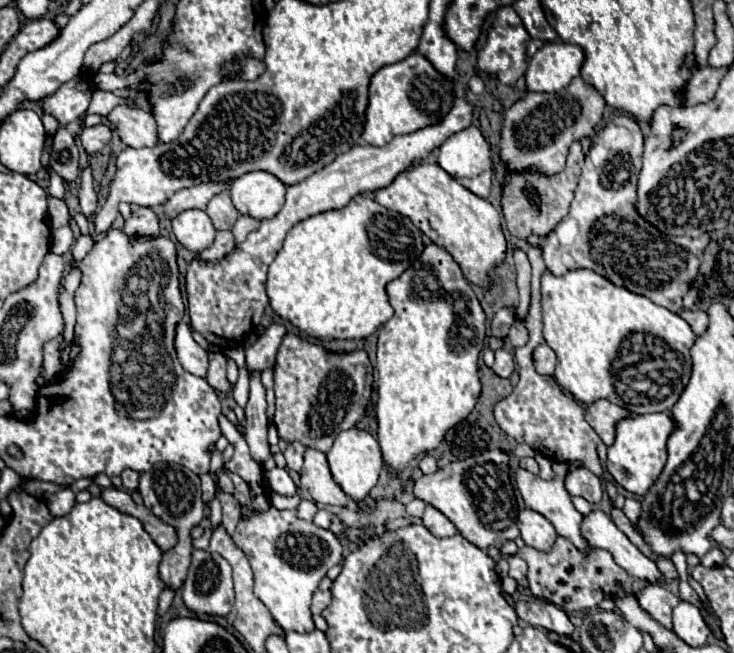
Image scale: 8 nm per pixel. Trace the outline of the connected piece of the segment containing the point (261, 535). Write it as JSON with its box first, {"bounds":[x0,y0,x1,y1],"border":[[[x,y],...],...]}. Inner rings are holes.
{"bounds":[233,507,343,633],"border":[[[269,507],[267,511],[261,511],[261,513],[253,511],[251,517],[241,517],[241,521],[237,525],[237,531],[233,533],[233,541],[247,555],[247,559],[251,563],[251,569],[255,573],[255,595],[265,603],[265,607],[269,609],[273,619],[285,631],[299,631],[299,633],[313,631],[315,625],[311,621],[311,609],[309,609],[311,595],[319,587],[319,581],[327,575],[327,569],[333,567],[333,565],[343,563],[343,543],[341,543],[341,539],[333,531],[317,527],[313,521],[299,519],[297,509],[279,511],[275,507]]]}

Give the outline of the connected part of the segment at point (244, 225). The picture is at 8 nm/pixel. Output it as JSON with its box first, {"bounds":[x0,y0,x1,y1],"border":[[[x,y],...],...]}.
{"bounds":[233,215,261,243],"border":[[[241,215],[241,217],[237,219],[237,223],[233,225],[233,235],[235,235],[235,241],[237,241],[237,243],[243,243],[243,241],[247,239],[247,235],[259,227],[259,223],[261,223],[261,221],[259,221],[259,219],[255,219],[255,217]]]}

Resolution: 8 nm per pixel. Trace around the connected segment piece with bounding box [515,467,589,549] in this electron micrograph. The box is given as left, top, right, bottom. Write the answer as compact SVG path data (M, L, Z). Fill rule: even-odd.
M519 467L515 471L515 481L527 507L545 515L553 523L555 531L559 535L565 535L579 549L589 547L579 531L583 515L573 507L571 495L567 493L561 477L545 481L539 475Z

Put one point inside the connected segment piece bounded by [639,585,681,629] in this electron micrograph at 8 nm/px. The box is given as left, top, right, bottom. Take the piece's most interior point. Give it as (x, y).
(657, 601)

